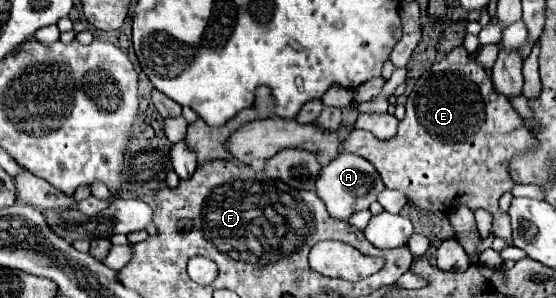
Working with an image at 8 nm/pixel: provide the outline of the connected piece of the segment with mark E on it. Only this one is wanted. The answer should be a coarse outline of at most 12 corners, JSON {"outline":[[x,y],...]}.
{"outline":[[454,48],[418,78],[394,138],[354,128],[416,208],[494,216],[512,156],[538,148],[484,68]]}

